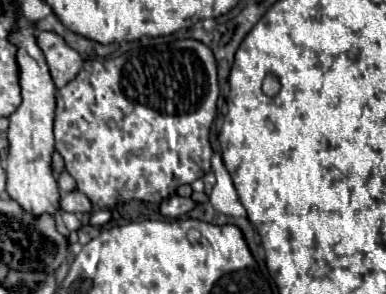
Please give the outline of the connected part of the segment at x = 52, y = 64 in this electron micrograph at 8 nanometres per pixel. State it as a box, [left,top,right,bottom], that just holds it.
[38,31,84,89]

